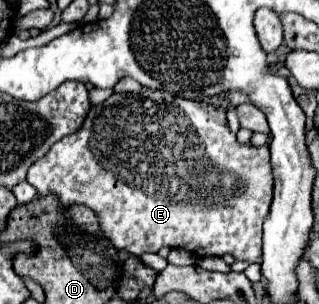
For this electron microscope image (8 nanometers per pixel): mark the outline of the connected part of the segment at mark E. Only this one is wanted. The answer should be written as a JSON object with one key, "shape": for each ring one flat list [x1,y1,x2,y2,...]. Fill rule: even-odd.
{"shape":[[141,89,139,93,113,93,105,103,93,105,83,127,69,135,67,139,57,141,45,157,31,165,27,173,27,181,37,189,37,197,55,197,59,201,61,211,67,211,73,205,85,205,101,223,101,233,109,239,117,249,127,249,133,255,141,253,157,253,161,247,179,247,195,257,209,257,209,255,233,255,237,261,257,261,261,257,261,225,269,213,269,205,273,199,273,175,269,165,269,147,253,147,253,145,239,145,235,135,231,135,225,119,225,107,213,107,205,103,197,103,183,97,173,97,167,91,153,91]]}

